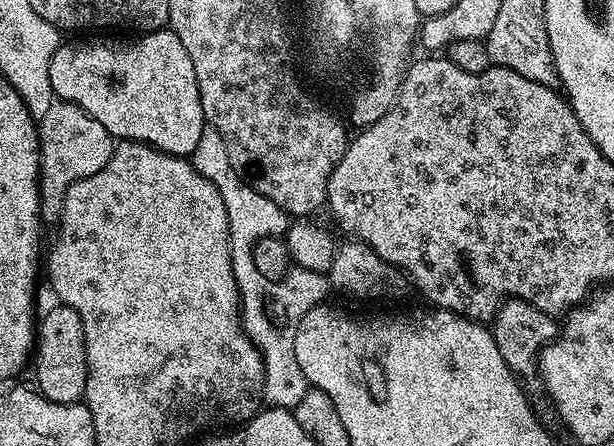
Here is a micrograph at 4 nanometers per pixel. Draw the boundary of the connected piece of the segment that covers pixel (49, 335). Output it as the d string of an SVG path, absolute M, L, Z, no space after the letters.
M59 303L58 308L50 308L46 313L41 313L36 324L36 343L32 353L32 369L38 379L37 391L47 396L57 404L76 404L85 397L86 380L90 376L90 367L86 361L86 339L84 338L84 322L80 322L80 314L72 310L67 304Z

